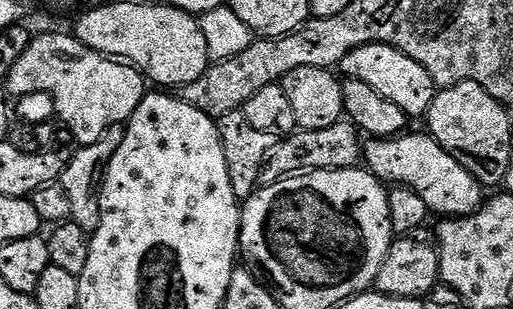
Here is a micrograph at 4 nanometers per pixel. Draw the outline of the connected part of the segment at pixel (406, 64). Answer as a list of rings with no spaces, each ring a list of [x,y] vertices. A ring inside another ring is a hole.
[[[384,42],[362,44],[346,52],[346,56],[340,61],[338,70],[345,79],[358,80],[374,88],[378,96],[386,96],[386,100],[402,108],[402,112],[406,112],[409,119],[423,119],[427,115],[430,104],[434,104],[434,96],[438,89],[434,76],[430,76],[430,72],[426,72],[426,68],[418,64],[418,60],[406,56],[406,52],[388,46]]]

